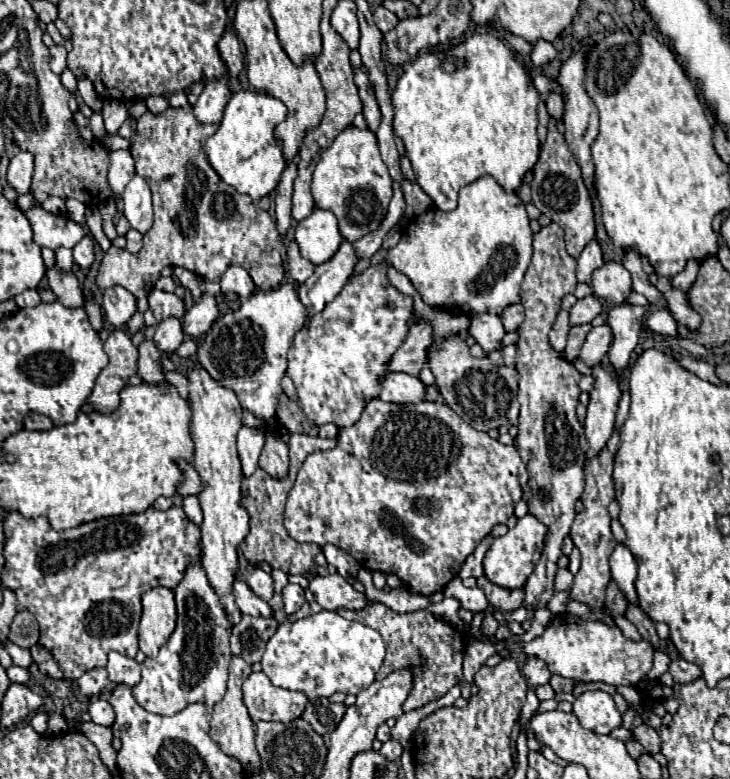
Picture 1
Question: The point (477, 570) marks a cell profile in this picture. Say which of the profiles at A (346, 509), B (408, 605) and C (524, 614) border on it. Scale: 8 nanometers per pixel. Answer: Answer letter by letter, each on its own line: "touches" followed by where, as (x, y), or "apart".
A: touches (472, 552)
B: apart
C: apart

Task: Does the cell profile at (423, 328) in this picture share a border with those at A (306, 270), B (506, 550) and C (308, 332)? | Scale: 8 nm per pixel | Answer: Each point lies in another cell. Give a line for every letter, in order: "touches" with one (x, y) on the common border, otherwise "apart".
A: apart
B: apart
C: touches (398, 348)

